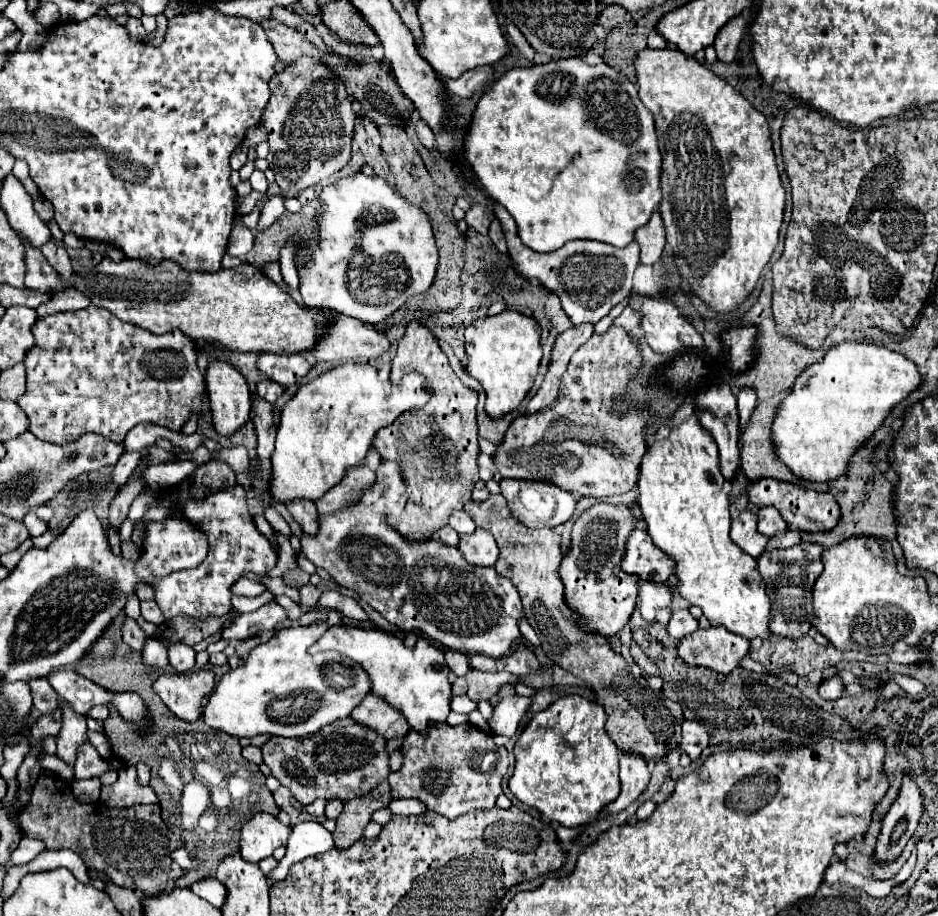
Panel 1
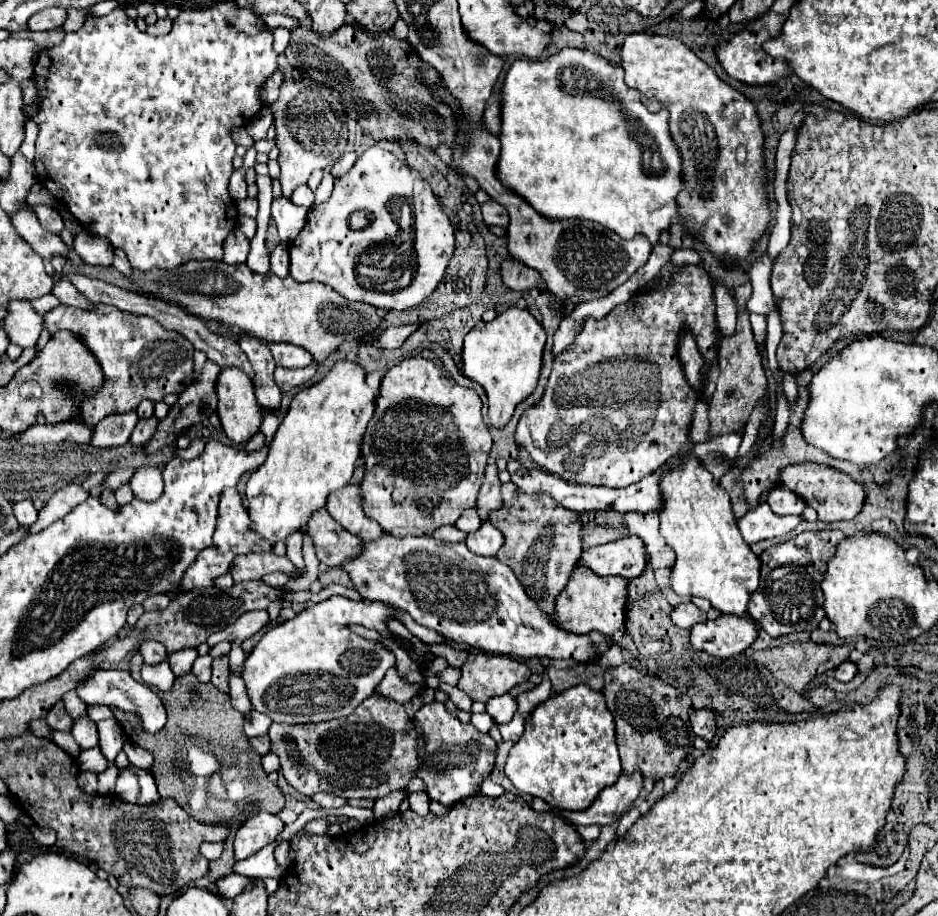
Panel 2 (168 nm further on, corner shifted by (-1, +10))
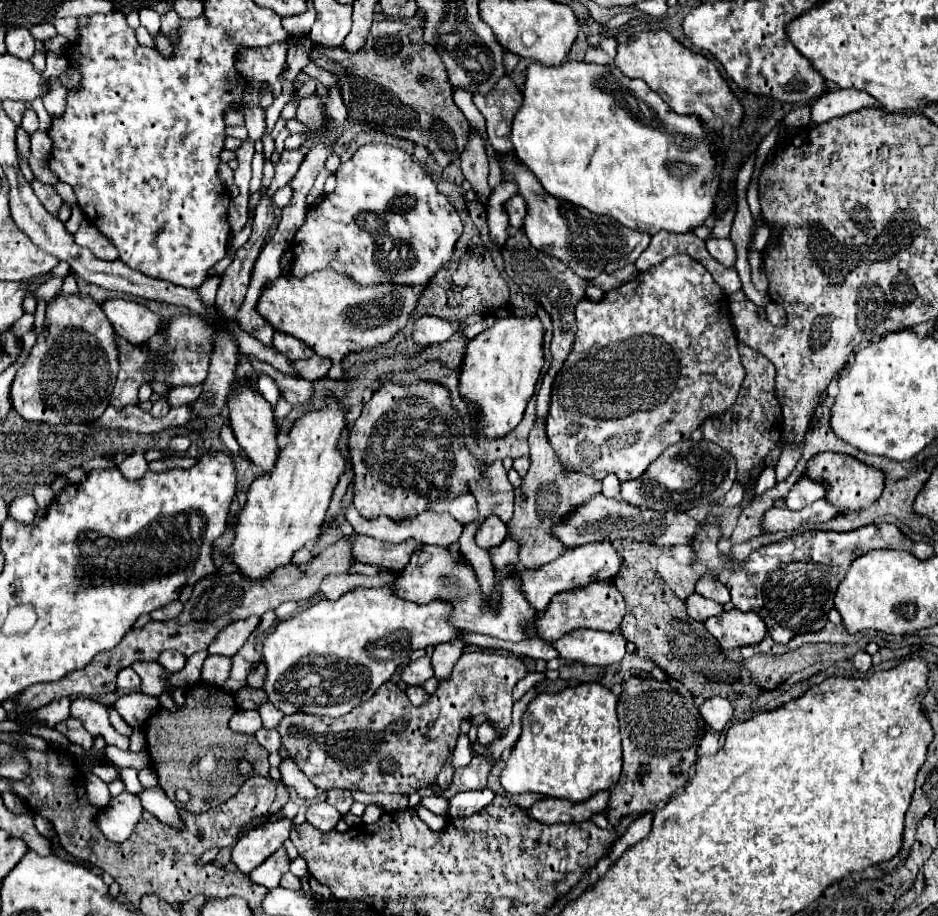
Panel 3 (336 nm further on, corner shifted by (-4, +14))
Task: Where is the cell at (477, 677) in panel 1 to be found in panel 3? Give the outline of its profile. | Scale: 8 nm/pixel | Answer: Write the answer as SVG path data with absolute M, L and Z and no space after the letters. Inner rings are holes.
M467 652L459 658L449 678L439 680L439 688L429 696L427 704L413 706L403 690L397 684L387 682L367 704L359 704L347 716L327 718L327 716L307 716L303 712L285 716L277 730L281 734L281 742L287 754L295 760L295 764L307 774L307 778L321 790L345 788L345 790L361 790L361 792L399 792L413 794L421 788L427 788L439 776L443 764L449 760L451 752L457 744L459 726L463 720L485 714L487 722L495 726L495 730L503 736L511 726L511 708L513 708L513 686L517 680L527 676L527 668L521 660L505 658L497 654L485 652Z

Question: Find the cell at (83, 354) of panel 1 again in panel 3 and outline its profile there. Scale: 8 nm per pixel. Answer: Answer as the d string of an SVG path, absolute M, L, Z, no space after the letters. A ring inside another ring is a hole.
M197 314L173 318L165 328L167 328L165 336L155 334L147 342L147 348L131 346L127 340L119 338L121 370L119 370L119 382L111 394L111 406L115 406L117 410L125 408L127 404L137 404L137 390L143 382L163 382L183 386L183 384L201 384L207 378L209 358L215 342L215 328L203 322L203 318Z

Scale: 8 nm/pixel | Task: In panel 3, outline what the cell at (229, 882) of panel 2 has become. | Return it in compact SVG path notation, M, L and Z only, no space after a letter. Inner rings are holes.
M279 848L275 854L271 854L259 868L255 868L251 872L251 880L255 884L261 884L265 888L277 888L279 886L279 878L289 872L289 864L291 860L287 858L285 848Z

